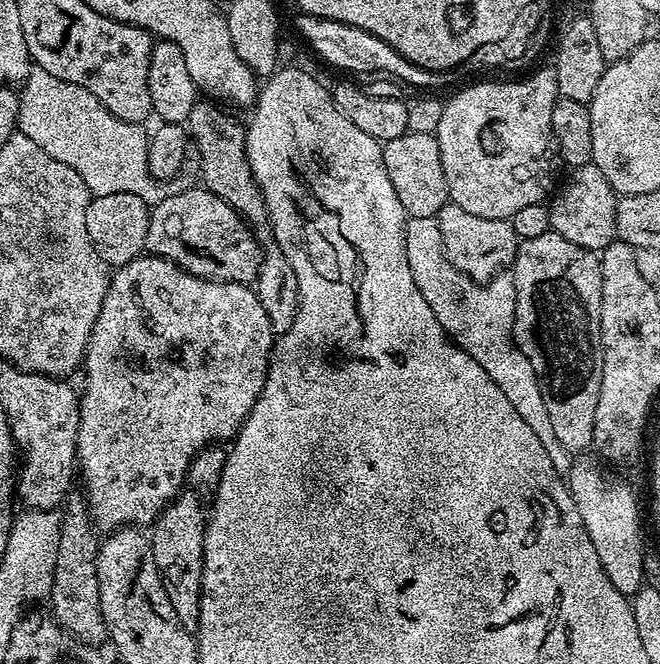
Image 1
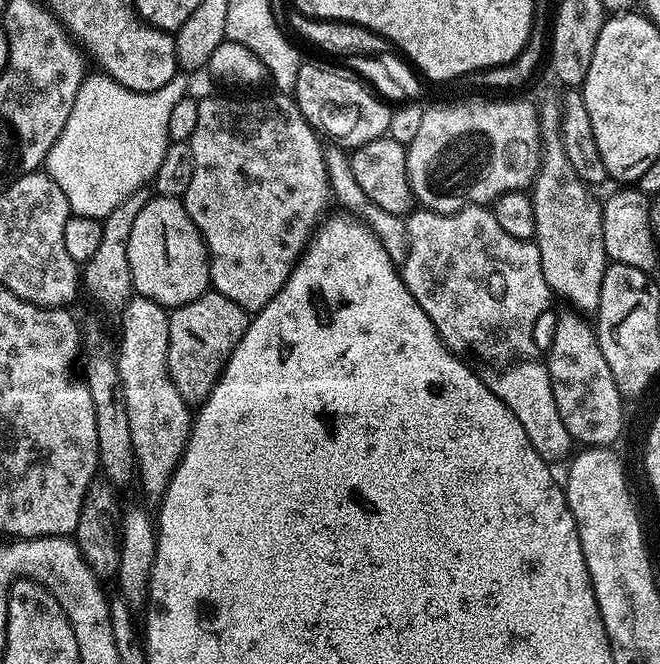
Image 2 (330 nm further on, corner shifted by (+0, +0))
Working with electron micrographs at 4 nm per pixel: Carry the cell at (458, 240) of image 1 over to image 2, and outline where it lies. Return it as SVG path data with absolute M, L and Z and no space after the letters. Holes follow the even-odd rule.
M469 206L457 212L416 210L404 225L408 235L408 253L402 265L404 284L414 294L418 306L426 310L426 318L430 318L444 345L456 356L473 356L484 364L493 364L496 370L531 361L536 352L536 323L554 300L542 274L542 258L536 243L506 234L488 206Z

